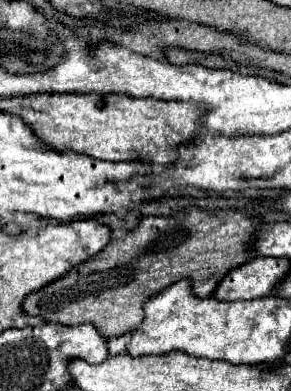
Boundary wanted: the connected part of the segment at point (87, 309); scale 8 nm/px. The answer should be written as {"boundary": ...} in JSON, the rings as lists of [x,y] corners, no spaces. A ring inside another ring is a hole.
{"boundary":[[[187,208],[187,220],[189,218],[193,222],[183,222],[179,214],[169,218],[143,218],[133,232],[119,240],[113,238],[97,256],[49,282],[45,290],[29,294],[21,308],[25,308],[25,314],[41,316],[53,324],[79,326],[89,322],[103,338],[111,338],[139,326],[143,320],[143,302],[177,280],[189,280],[193,294],[207,298],[229,270],[253,258],[247,244],[249,236],[257,230],[257,218],[233,210],[209,212]]]}

